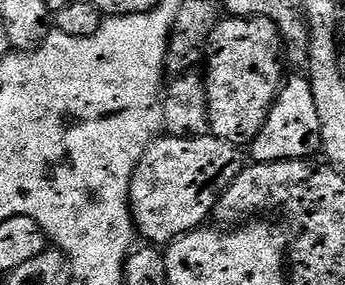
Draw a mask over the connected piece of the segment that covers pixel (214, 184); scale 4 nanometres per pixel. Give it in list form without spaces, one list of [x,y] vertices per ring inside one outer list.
[[[213,134],[192,138],[154,139],[148,145],[143,159],[131,178],[129,187],[129,210],[138,233],[146,236],[153,246],[168,246],[191,231],[200,229],[217,204],[217,199],[229,188],[229,183],[241,172],[241,156],[234,145]]]

